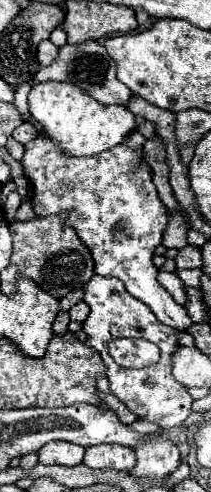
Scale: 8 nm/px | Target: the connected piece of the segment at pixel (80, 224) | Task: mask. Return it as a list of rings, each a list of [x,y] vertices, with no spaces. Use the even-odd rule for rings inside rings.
[[[38,135],[38,139],[24,145],[22,167],[34,189],[32,207],[36,215],[46,217],[68,211],[66,225],[74,227],[90,249],[96,275],[122,279],[128,293],[146,303],[164,325],[178,331],[186,331],[192,325],[186,307],[178,305],[156,281],[158,267],[152,263],[152,255],[162,241],[168,215],[150,179],[144,153],[118,145],[100,155],[70,157],[50,137]]]

